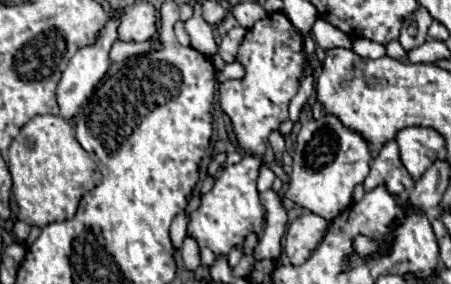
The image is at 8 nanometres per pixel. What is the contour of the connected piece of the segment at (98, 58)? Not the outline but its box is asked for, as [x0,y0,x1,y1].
[57,18,117,120]

